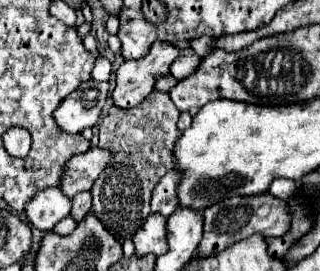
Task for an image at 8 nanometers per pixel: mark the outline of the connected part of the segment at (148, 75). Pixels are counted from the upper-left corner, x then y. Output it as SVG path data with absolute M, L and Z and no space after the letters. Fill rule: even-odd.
M154 43L142 59L124 61L116 71L116 89L112 91L114 105L130 109L142 103L148 93L154 91L154 81L160 75L168 75L170 63L178 57L178 49L170 43Z

